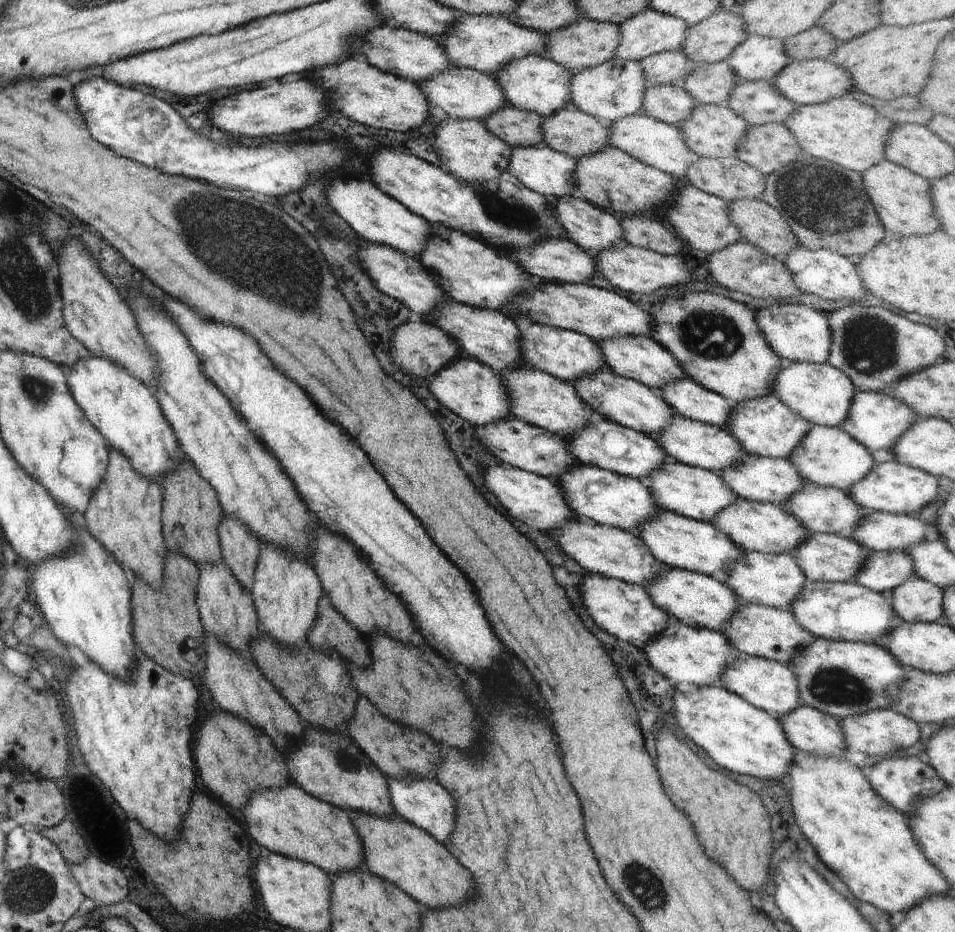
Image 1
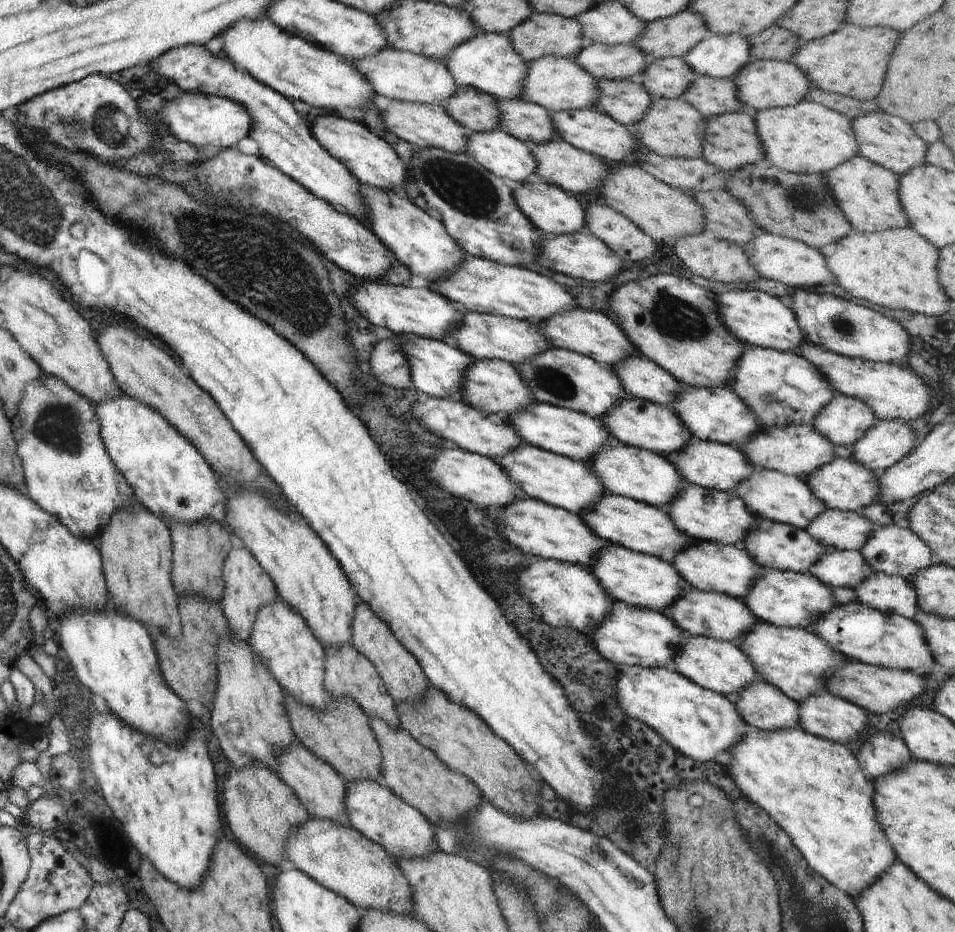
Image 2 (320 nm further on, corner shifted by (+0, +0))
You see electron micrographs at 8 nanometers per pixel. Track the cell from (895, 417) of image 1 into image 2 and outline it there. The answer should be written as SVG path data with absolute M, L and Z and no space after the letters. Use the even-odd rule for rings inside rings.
M834 391L834 398L818 412L812 426L834 447L854 446L876 421L872 408L866 402Z

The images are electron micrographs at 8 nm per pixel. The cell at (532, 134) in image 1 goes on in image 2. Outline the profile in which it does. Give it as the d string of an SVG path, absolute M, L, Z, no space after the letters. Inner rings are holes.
M460 86L450 100L441 104L470 133L490 132L500 128L500 104L486 92Z

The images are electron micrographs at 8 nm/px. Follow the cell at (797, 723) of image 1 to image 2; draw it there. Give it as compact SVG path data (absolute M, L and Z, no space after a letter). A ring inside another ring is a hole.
M760 678L734 696L732 702L744 723L759 730L774 732L800 726L797 702Z

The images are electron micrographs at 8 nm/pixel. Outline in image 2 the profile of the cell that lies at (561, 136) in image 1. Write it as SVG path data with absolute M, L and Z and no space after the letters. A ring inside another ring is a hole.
M524 98L498 100L500 104L500 131L514 136L521 142L546 144L556 138L550 112Z

